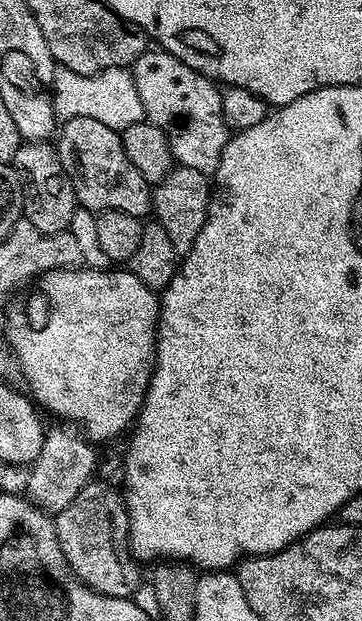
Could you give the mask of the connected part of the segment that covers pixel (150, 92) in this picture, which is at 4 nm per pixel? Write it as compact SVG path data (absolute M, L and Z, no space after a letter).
M158 47L148 48L130 70L133 83L137 83L144 118L167 137L172 158L179 165L193 167L193 171L215 174L229 136L220 86Z

